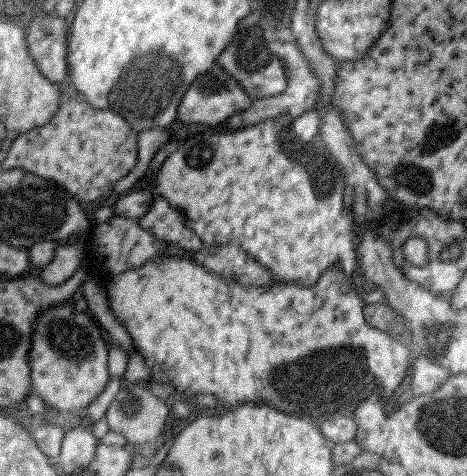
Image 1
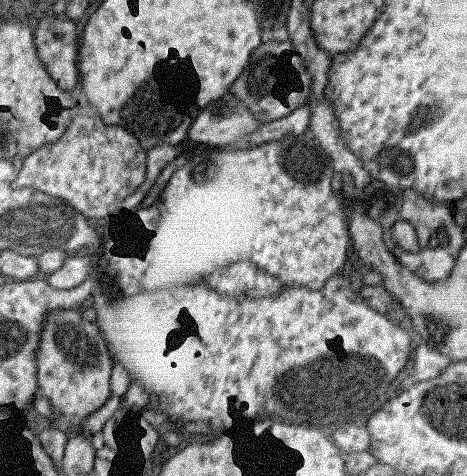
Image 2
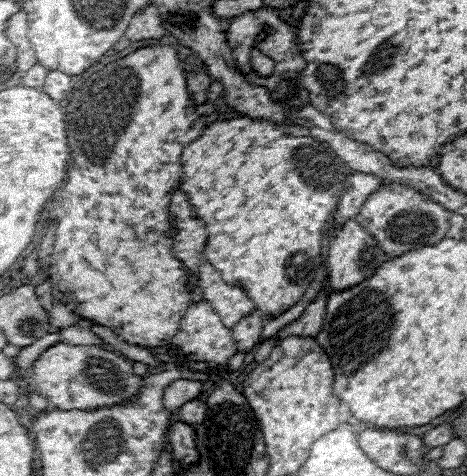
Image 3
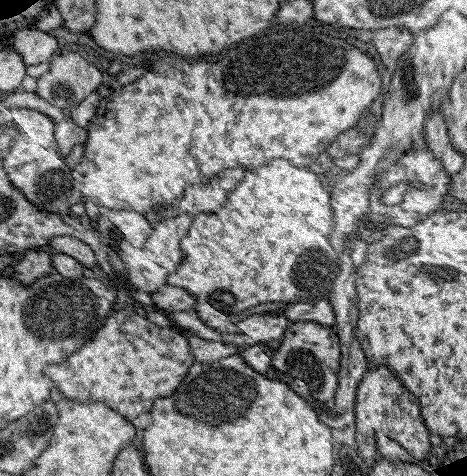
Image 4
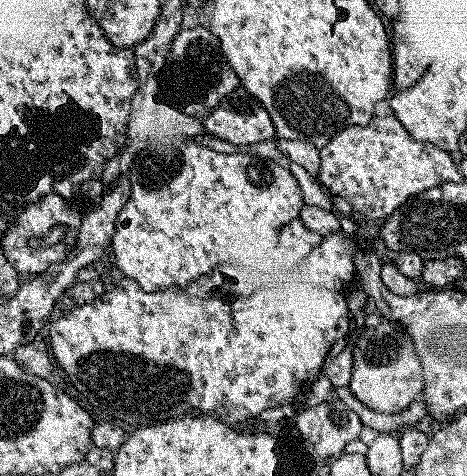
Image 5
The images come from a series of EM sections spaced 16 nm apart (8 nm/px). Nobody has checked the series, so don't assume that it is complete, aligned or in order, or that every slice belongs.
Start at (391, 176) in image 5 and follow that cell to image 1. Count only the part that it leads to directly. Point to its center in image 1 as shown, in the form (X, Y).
(86, 150)

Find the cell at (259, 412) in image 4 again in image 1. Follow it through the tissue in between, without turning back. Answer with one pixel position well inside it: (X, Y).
(154, 14)

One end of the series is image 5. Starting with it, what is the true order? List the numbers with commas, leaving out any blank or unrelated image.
5, 4, 3, 2, 1

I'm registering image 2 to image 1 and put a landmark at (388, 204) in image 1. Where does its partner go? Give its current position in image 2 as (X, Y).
(373, 186)

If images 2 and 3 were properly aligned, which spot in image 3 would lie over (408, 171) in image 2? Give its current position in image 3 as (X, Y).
(321, 69)

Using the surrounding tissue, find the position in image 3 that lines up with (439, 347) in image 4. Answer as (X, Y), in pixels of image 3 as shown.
(455, 82)

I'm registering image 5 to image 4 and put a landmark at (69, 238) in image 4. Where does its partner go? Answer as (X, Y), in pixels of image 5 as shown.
(395, 291)

